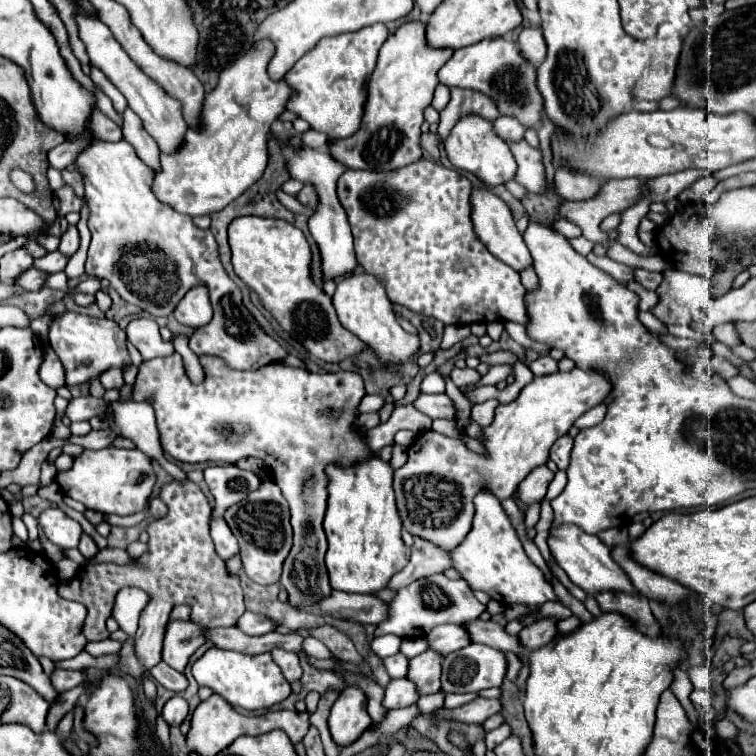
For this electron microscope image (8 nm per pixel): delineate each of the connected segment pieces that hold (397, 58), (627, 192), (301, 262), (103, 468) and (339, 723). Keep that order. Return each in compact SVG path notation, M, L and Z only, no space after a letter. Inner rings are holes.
M409 22L381 46L377 66L367 84L367 102L361 128L351 138L329 140L329 154L351 170L391 172L423 158L421 124L423 110L431 104L437 72L451 58L449 48L433 50L425 44L425 24Z
M607 180L601 184L597 194L587 200L567 200L559 206L559 214L577 224L587 240L607 242L609 236L599 230L605 216L629 208L641 196L643 180Z
M241 216L229 224L229 246L233 254L233 268L235 274L253 290L257 292L261 304L265 310L271 312L271 316L279 322L279 326L297 340L311 356L323 360L323 362L341 362L345 358L361 354L361 348L365 346L363 340L359 340L355 334L347 332L335 314L331 298L319 288L311 278L311 246L305 238L305 234L293 226L287 220L277 218L257 218L257 216Z
M109 446L103 450L83 450L83 454L73 458L73 466L69 470L57 474L55 482L63 494L79 500L89 510L127 516L145 508L155 484L155 474L149 456L145 456L141 450L121 450Z
M347 688L341 692L337 702L331 706L327 722L337 746L349 746L355 742L373 722L367 714L367 694L361 688Z

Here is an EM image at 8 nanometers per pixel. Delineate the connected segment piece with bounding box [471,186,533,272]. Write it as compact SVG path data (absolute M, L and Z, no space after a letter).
M481 186L481 188L473 188L471 190L471 222L473 222L473 230L477 234L477 238L505 264L509 264L511 268L515 268L517 272L527 268L533 260L531 254L523 242L523 236L519 234L515 220L511 216L511 210L507 208L507 204L493 194L489 188Z

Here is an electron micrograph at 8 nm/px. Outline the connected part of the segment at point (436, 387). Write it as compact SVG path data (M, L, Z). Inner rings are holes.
M433 372L427 375L420 385L422 393L437 394L445 392L445 382L440 374Z

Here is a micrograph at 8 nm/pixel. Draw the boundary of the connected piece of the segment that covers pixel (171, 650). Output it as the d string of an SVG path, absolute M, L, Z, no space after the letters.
M171 622L165 632L163 644L163 660L183 672L191 654L203 644L203 630L191 622Z

